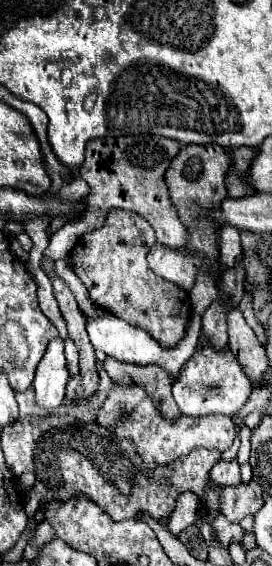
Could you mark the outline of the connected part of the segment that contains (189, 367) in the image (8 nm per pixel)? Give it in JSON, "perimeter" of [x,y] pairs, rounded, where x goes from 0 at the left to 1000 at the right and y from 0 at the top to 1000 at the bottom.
{"perimeter":[[[750,615],[713,625],[691,643],[662,654],[654,671],[632,678],[632,700],[676,735],[757,735],[757,731],[838,731],[860,735],[919,703],[926,678],[904,668],[890,647],[846,622],[787,622]]]}

